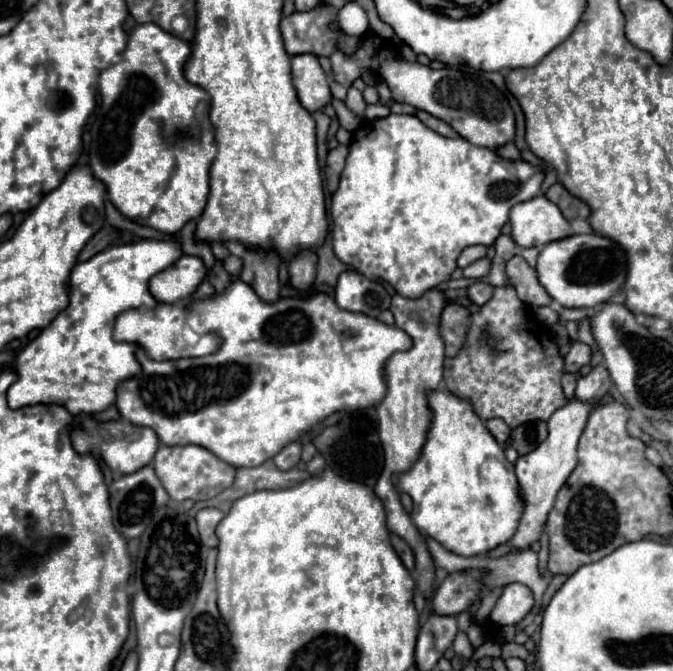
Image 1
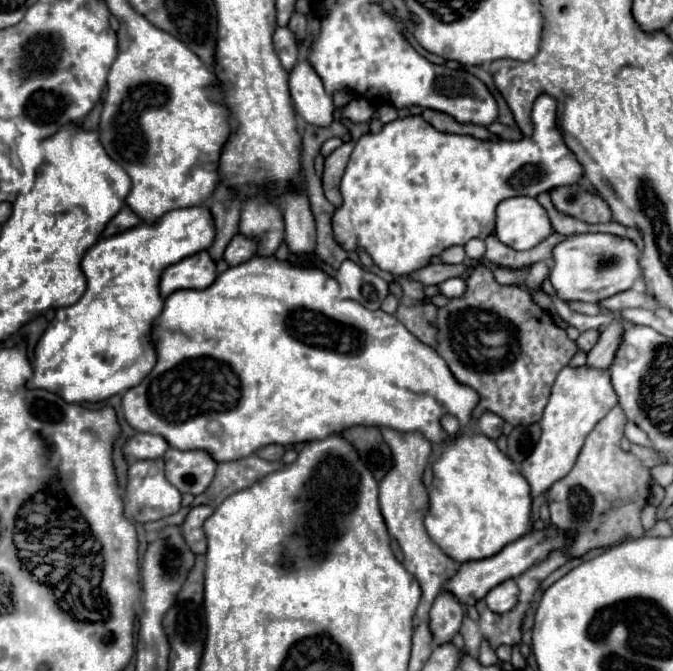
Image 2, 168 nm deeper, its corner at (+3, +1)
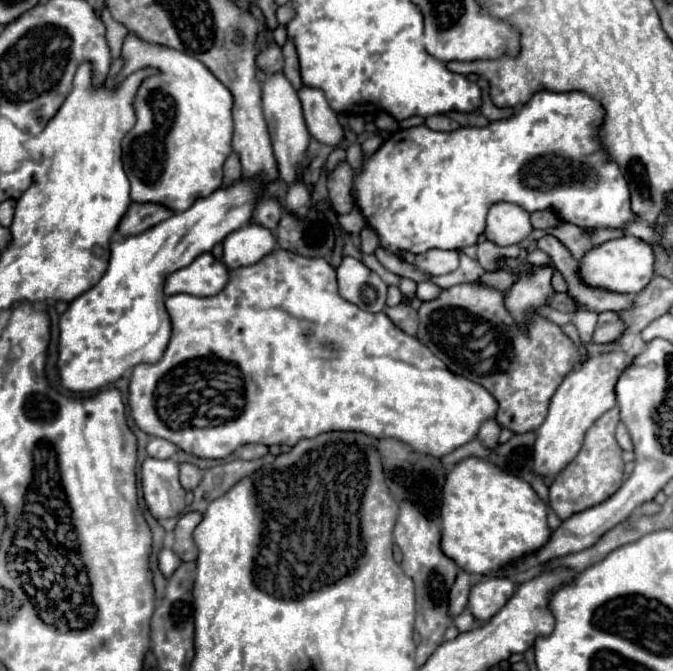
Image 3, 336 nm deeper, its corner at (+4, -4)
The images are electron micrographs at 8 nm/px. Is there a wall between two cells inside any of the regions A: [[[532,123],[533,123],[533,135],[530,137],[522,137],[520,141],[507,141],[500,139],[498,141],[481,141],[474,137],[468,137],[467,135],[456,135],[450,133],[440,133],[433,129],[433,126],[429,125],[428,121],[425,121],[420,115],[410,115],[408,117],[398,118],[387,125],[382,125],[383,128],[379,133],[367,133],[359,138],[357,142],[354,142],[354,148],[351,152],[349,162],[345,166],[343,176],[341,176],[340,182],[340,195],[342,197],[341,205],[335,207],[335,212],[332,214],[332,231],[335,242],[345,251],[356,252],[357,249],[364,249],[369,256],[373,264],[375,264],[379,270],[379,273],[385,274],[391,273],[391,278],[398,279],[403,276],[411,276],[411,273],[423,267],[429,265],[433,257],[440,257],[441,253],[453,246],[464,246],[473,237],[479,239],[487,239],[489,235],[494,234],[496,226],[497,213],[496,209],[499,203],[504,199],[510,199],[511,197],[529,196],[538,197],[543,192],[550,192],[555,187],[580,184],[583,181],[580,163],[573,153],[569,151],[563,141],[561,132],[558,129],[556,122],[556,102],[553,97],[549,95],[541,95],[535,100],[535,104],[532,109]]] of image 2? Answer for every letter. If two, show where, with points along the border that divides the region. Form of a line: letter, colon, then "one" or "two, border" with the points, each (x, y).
A: one

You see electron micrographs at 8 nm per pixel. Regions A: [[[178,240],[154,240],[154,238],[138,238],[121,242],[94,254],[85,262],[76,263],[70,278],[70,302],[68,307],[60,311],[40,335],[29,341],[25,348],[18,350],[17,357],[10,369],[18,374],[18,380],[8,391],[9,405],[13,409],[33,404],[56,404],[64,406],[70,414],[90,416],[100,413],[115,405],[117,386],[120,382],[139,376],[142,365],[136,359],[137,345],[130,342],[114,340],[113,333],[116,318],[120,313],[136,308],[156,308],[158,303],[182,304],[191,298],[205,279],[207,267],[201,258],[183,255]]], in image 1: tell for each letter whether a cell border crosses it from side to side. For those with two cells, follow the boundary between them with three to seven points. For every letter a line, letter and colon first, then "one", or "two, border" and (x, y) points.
A: two, border (183, 255), (158, 271), (149, 280), (149, 291), (159, 302)

